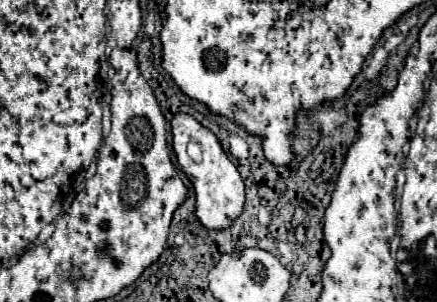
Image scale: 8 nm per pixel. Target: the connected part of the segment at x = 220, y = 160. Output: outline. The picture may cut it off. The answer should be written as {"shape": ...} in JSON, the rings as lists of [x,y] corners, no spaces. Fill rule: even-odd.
{"shape":[[[176,113],[172,117],[172,137],[174,137],[174,153],[178,159],[178,165],[190,179],[196,191],[196,217],[198,221],[208,229],[224,229],[232,225],[232,221],[242,213],[244,207],[244,181],[240,177],[238,167],[230,161],[226,151],[222,149],[222,143],[218,137],[204,125],[200,125],[192,115],[188,113]],[[190,141],[196,141],[202,151],[202,159],[194,161],[188,157],[186,147]]]}

